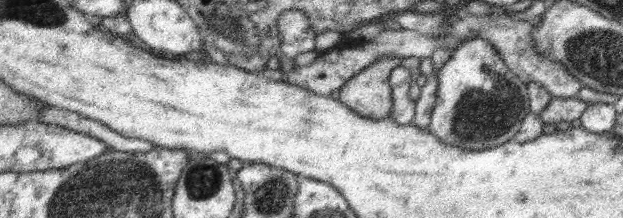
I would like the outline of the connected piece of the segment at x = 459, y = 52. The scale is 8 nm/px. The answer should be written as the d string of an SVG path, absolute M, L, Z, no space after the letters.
M471 37L460 42L451 51L448 58L436 72L436 100L430 113L430 124L426 131L436 136L444 145L454 145L460 149L492 149L506 141L513 140L513 135L529 113L527 85L512 73L496 53L494 46L481 37Z

